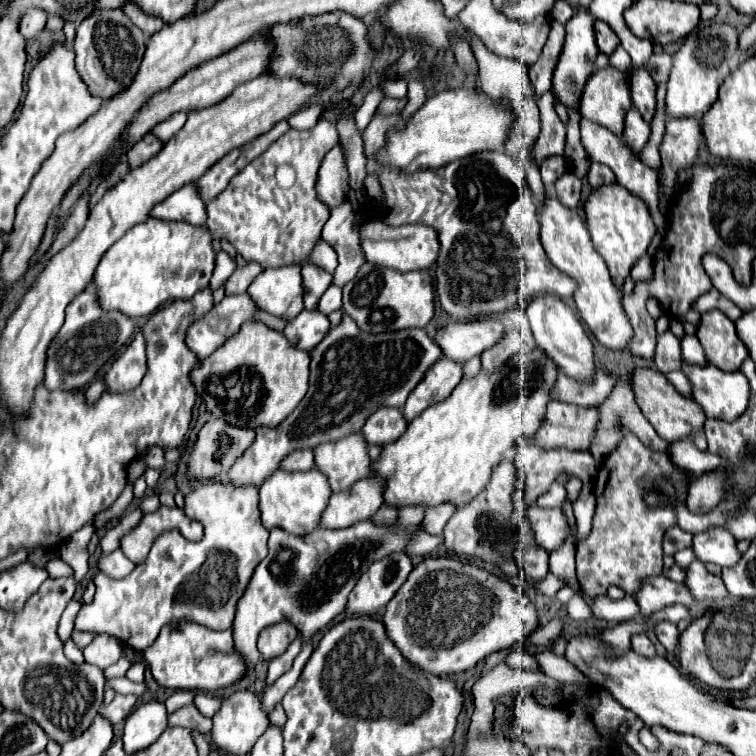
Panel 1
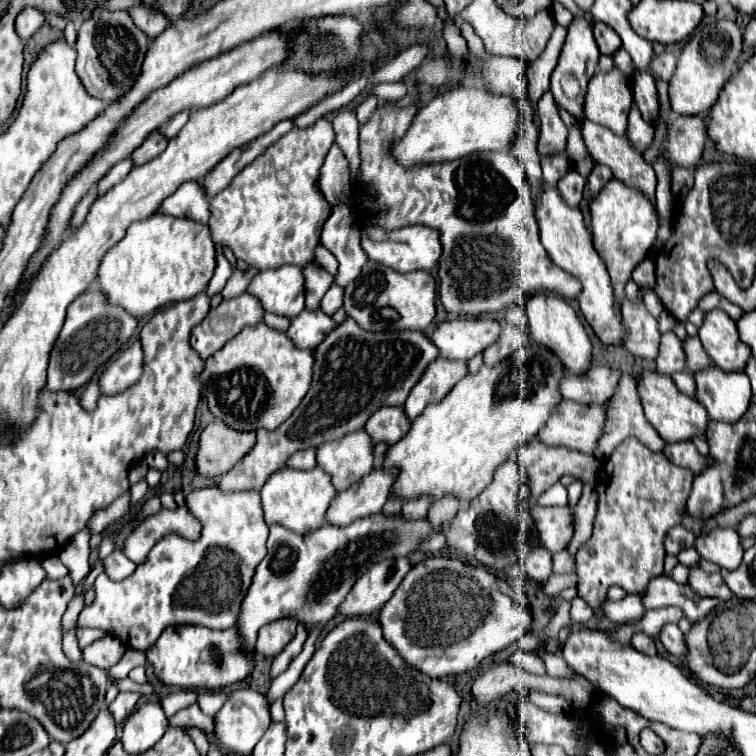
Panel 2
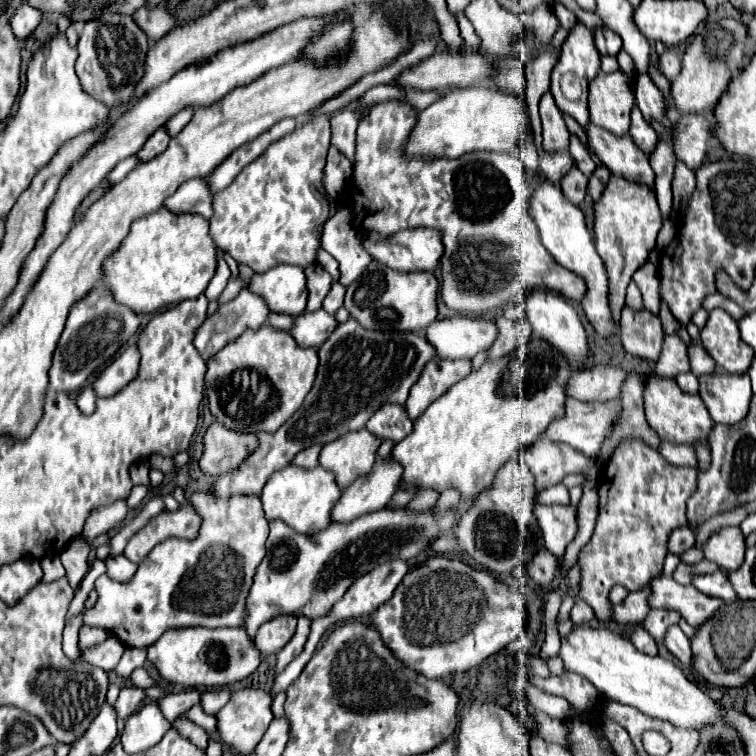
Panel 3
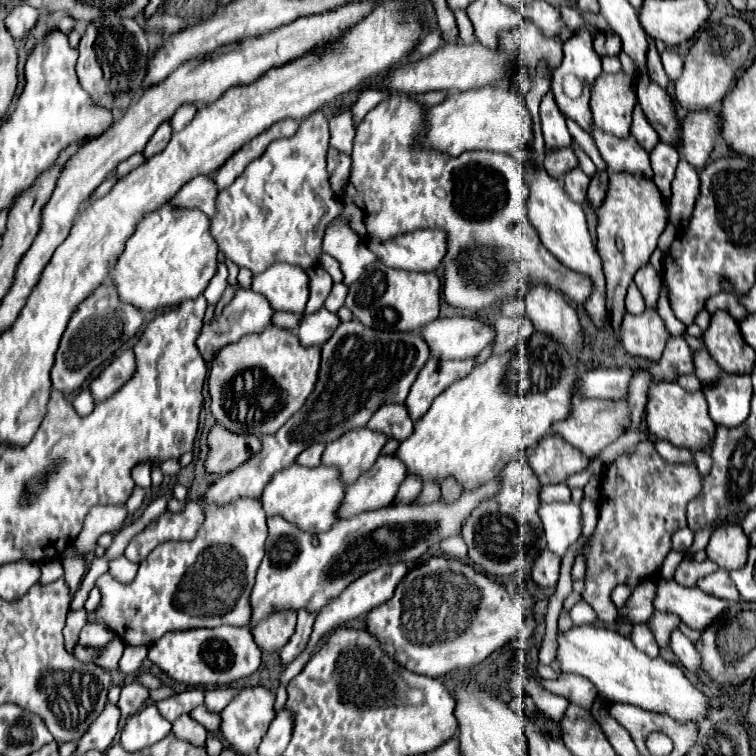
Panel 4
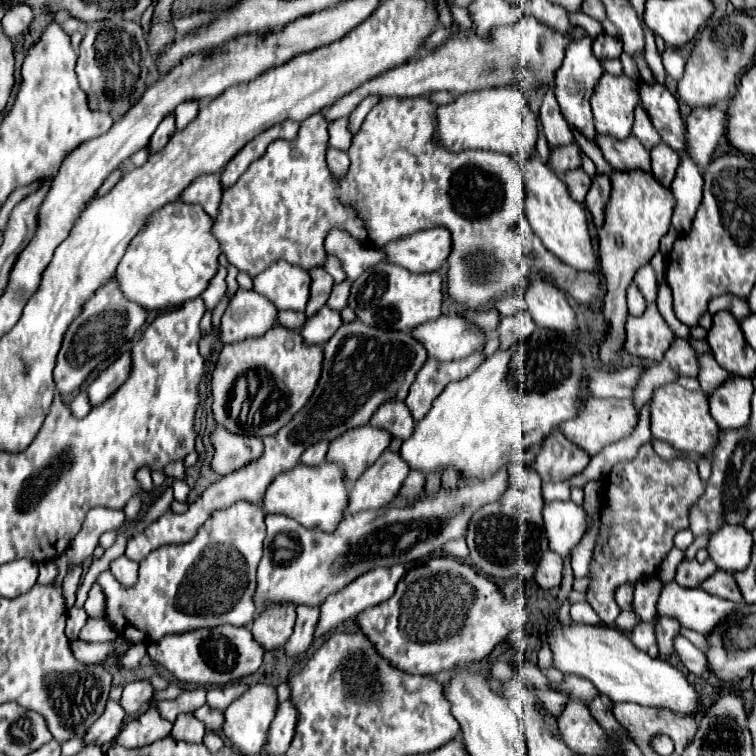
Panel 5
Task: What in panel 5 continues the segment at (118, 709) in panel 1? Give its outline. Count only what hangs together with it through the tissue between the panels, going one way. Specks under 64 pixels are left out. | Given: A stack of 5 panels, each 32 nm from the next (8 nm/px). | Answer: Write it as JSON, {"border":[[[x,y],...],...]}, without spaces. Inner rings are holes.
{"border":[[[144,680],[126,684],[124,690],[122,690],[122,698],[120,698],[120,706],[124,708],[126,716],[132,718],[132,716],[140,714],[148,706],[148,702],[152,698],[152,692],[154,692],[152,686]]]}

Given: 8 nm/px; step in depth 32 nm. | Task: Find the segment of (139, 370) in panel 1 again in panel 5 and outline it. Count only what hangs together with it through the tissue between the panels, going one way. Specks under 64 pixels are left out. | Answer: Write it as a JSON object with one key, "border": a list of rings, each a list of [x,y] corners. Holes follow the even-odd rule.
{"border":[[[124,352],[114,364],[110,364],[104,372],[100,372],[100,376],[92,382],[92,386],[88,386],[90,404],[98,406],[100,402],[104,402],[112,392],[116,392],[116,388],[120,388],[120,384],[124,384],[130,372],[132,372],[130,352]]]}

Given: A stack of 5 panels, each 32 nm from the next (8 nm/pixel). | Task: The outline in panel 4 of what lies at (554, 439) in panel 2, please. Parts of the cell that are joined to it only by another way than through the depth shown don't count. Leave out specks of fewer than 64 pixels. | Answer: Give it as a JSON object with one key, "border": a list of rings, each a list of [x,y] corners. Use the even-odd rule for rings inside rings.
{"border":[[[572,398],[572,408],[568,418],[552,424],[550,434],[560,436],[580,452],[584,452],[588,458],[596,458],[604,446],[608,446],[612,440],[616,440],[626,428],[628,428],[628,406],[624,400],[580,400]]]}

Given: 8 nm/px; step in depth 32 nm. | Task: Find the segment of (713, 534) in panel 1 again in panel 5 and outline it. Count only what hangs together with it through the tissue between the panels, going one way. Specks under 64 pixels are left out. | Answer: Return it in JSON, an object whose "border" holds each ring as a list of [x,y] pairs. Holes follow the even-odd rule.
{"border":[[[724,524],[720,532],[714,532],[706,550],[718,568],[736,572],[736,570],[744,570],[750,564],[752,544],[754,544],[752,534],[746,532],[742,524],[738,526]]]}

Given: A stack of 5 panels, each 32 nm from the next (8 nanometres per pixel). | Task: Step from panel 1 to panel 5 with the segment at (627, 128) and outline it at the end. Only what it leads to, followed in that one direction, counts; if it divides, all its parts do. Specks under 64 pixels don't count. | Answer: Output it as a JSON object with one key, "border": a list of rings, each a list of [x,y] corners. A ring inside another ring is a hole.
{"border":[[[642,104],[636,106],[636,112],[634,112],[634,126],[632,126],[632,134],[638,138],[642,145],[651,151],[656,144],[660,144],[661,138],[658,136],[658,132],[654,130],[646,110],[642,108]]]}

